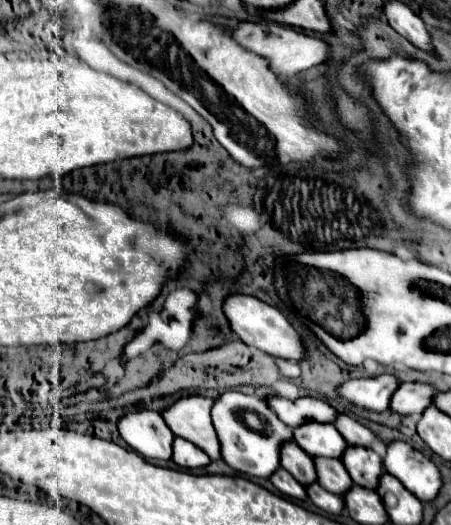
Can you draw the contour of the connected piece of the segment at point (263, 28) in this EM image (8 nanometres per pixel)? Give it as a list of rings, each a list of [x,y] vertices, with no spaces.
[[[244,21],[238,25],[238,29],[234,29],[234,39],[242,45],[246,45],[246,49],[254,51],[256,55],[264,57],[270,61],[272,71],[278,77],[292,77],[300,71],[306,71],[314,65],[320,65],[324,61],[330,59],[330,47],[316,37],[304,35],[300,31],[294,31],[288,25],[278,25],[278,23],[252,23],[252,21]]]

